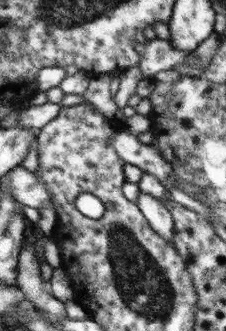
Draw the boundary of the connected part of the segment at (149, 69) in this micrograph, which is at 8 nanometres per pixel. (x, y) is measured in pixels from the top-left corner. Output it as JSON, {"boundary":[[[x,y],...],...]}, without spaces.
{"boundary":[[[149,39],[147,43],[137,44],[134,49],[139,52],[139,66],[141,74],[144,78],[153,81],[156,74],[163,71],[174,70],[175,65],[179,65],[181,61],[185,61],[193,52],[181,52],[168,40]]]}

